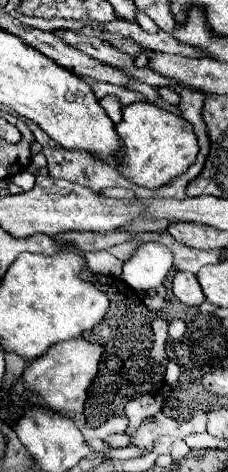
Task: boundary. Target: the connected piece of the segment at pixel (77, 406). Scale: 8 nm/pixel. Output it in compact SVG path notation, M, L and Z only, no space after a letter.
M83 338L65 340L61 344L53 344L49 352L39 356L37 360L29 362L23 372L23 382L29 392L39 394L45 404L59 412L83 412L83 404L87 400L87 388L93 384L99 360L103 356L105 348L99 344L91 344Z

